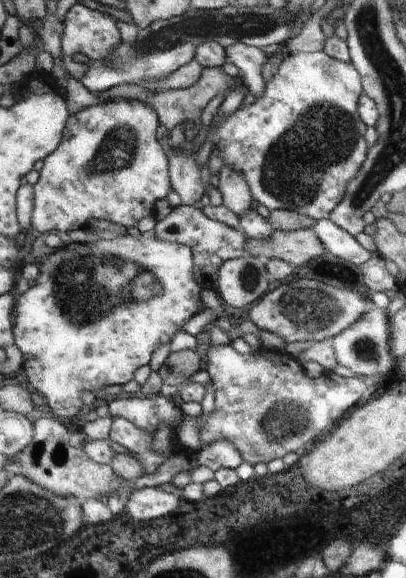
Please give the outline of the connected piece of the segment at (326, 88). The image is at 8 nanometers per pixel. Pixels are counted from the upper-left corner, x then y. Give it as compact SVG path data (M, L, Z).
M324 50L316 52L292 52L279 65L278 73L276 73L272 81L265 83L265 86L264 95L260 99L257 99L249 107L240 107L240 109L220 125L213 150L216 148L221 150L223 165L228 164L231 168L236 168L243 173L243 176L250 186L251 196L253 199L256 199L260 205L264 205L270 212L272 210L295 211L296 213L314 218L317 222L312 229L320 238L321 244L325 247L326 252L329 251L336 255L336 257L345 259L350 263L354 263L354 265L362 265L362 263L370 259L371 252L365 250L364 247L356 241L354 236L343 232L340 227L328 219L328 215L333 210L333 207L336 207L336 204L343 198L346 184L357 174L360 166L364 163L369 148L366 144L366 140L364 140L364 133L367 125L360 119L358 113L358 100L363 94L361 77L358 70L354 67L352 62L330 57Z

